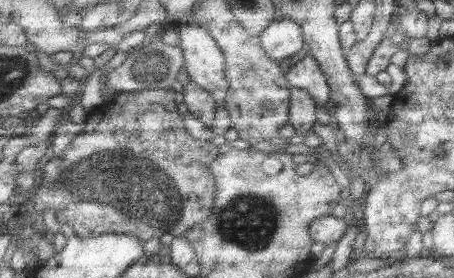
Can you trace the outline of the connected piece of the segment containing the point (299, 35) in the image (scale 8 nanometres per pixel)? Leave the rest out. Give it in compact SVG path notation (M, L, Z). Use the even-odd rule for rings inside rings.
M289 17L271 23L271 27L265 29L261 35L263 49L267 55L275 61L283 61L305 49L305 39L303 39L303 27L295 21L289 21Z

